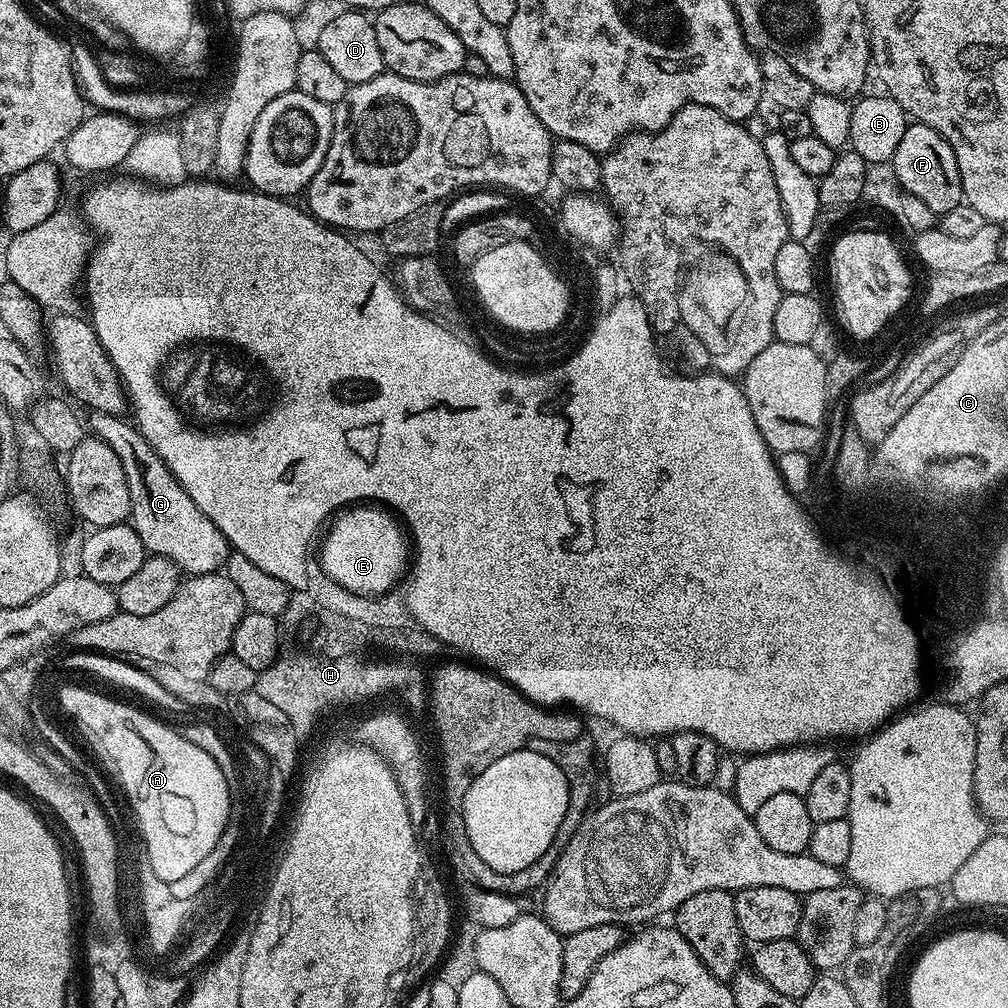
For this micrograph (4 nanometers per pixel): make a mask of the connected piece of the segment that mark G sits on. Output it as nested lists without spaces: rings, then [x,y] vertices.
[[[92,412],[89,417],[86,424],[91,435],[109,444],[114,454],[118,454],[122,462],[122,470],[126,470],[126,486],[130,486],[130,510],[132,511],[130,523],[138,538],[142,538],[145,553],[174,562],[180,567],[181,573],[188,576],[220,572],[225,567],[230,553],[228,539],[222,534],[222,530],[218,530],[218,526],[214,526],[214,522],[210,522],[210,518],[206,518],[206,514],[202,514],[202,510],[198,510],[198,506],[194,506],[194,498],[190,498],[190,494],[182,490],[180,483],[172,477],[170,470],[162,462],[162,458],[158,458],[158,454],[150,447],[148,441],[142,438],[136,425],[125,419],[123,415]]]

